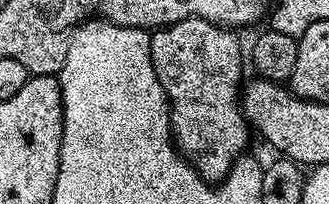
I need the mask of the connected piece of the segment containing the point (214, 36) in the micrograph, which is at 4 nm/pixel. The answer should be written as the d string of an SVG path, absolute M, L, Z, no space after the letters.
M189 18L188 20L180 20L171 26L163 26L151 33L150 50L148 49L148 62L152 67L152 74L158 77L157 85L166 93L166 100L170 103L170 132L174 140L174 145L178 147L178 153L183 158L187 159L191 166L211 184L217 184L229 174L230 169L234 167L235 162L243 157L246 145L249 144L250 138L252 139L252 127L246 121L246 117L242 114L242 103L240 101L240 87L243 85L244 77L242 78L242 62L244 66L244 46L238 43L238 38L233 29L217 26L208 20L200 20L199 18Z

